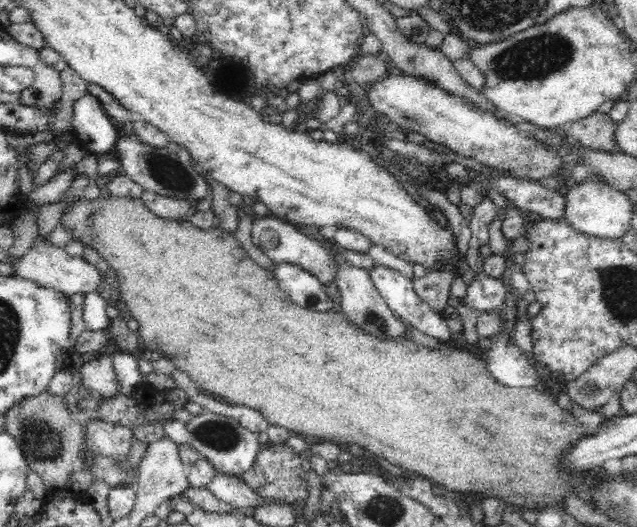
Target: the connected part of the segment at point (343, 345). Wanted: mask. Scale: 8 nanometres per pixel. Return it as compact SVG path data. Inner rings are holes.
M104 191L103 194L97 197L94 201L86 199L80 195L79 199L69 202L63 212L63 215L61 215L58 225L62 225L64 229L68 229L71 232L72 239L75 239L75 241L81 241L85 247L92 247L93 249L96 249L99 252L100 259L105 260L105 262L107 262L110 266L110 269L114 269L114 271L116 271L116 281L119 284L119 297L121 297L121 301L123 301L123 303L127 306L127 311L129 311L130 315L138 321L139 328L137 335L139 336L140 347L144 350L144 352L146 352L146 354L149 354L152 351L160 352L163 356L168 357L174 363L175 370L185 372L194 381L195 387L198 390L206 392L207 394L210 394L215 398L219 398L220 400L224 400L229 405L243 405L245 407L255 409L261 413L269 425L283 426L285 429L288 429L291 434L297 435L300 433L306 437L315 436L325 442L335 441L335 443L359 445L359 447L367 449L369 453L373 453L373 455L377 455L377 457L383 457L383 459L387 459L389 463L399 465L399 467L401 467L401 469L405 469L405 471L417 473L417 476L427 479L440 487L445 486L447 490L453 491L457 494L462 492L473 492L481 497L496 498L505 502L507 506L518 507L520 510L540 510L541 508L545 508L545 505L559 505L563 495L569 495L569 493L575 493L575 495L577 495L577 493L579 493L579 487L581 487L581 485L585 485L589 477L593 477L594 479L599 479L599 477L601 477L601 475L599 475L599 469L593 468L583 469L581 472L559 473L561 453L563 453L569 445L573 447L577 442L583 441L583 439L589 437L589 435L593 435L593 433L588 433L583 424L579 423L570 412L560 408L555 397L553 397L551 393L539 393L539 388L531 389L531 387L527 387L527 389L515 389L515 387L509 387L509 389L507 389L505 385L497 383L497 381L491 377L491 373L487 371L487 364L486 361L483 361L483 357L481 359L477 359L473 353L467 353L467 351L461 351L461 349L455 349L455 347L443 347L443 349L437 349L437 351L429 351L427 347L421 347L421 345L417 345L417 343L413 343L413 341L387 341L387 336L369 335L367 332L357 327L356 324L351 323L342 311L333 312L332 310L329 310L318 312L293 303L293 300L290 299L289 294L278 286L273 272L259 266L257 262L255 262L245 252L245 249L243 249L241 244L239 244L239 241L237 241L235 233L224 233L224 231L221 231L221 229L218 229L216 226L208 230L202 230L193 226L187 218L177 220L165 219L151 212L151 210L145 206L145 202L143 202L143 200L139 197L132 198L130 196L112 196L107 191Z

